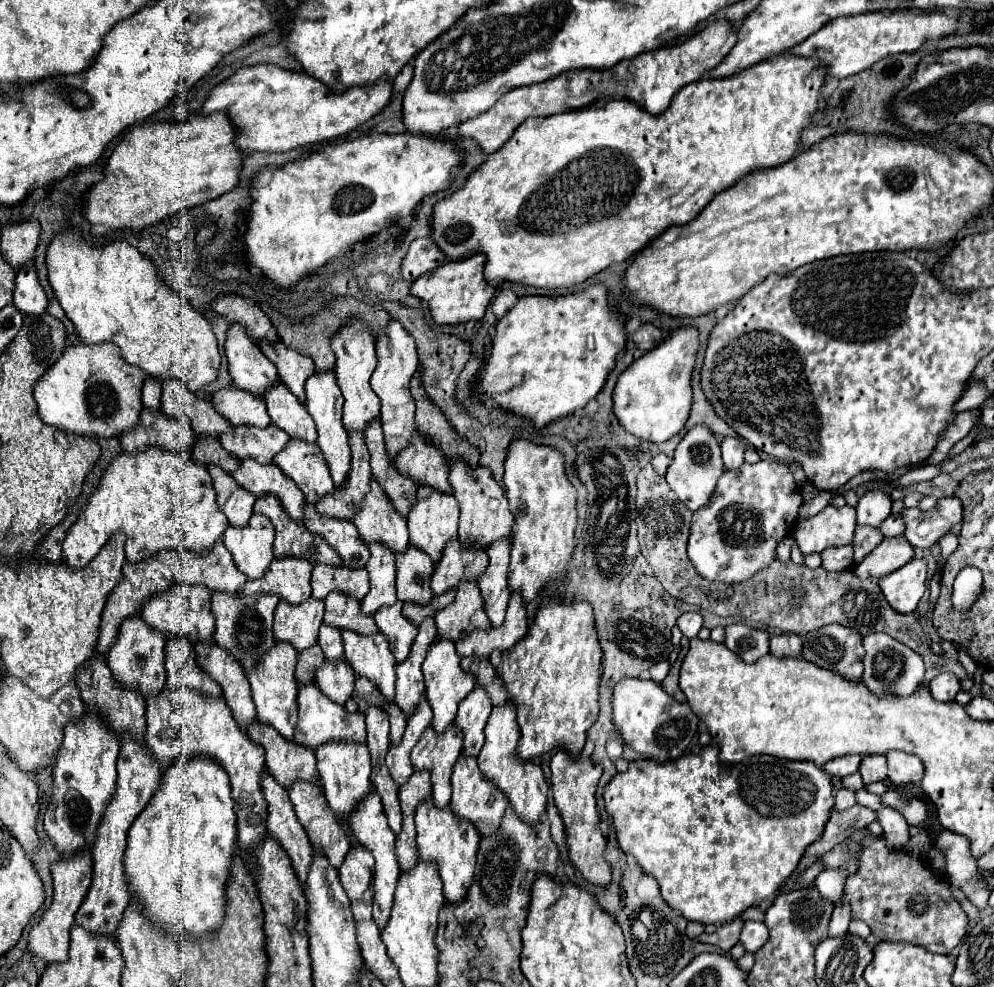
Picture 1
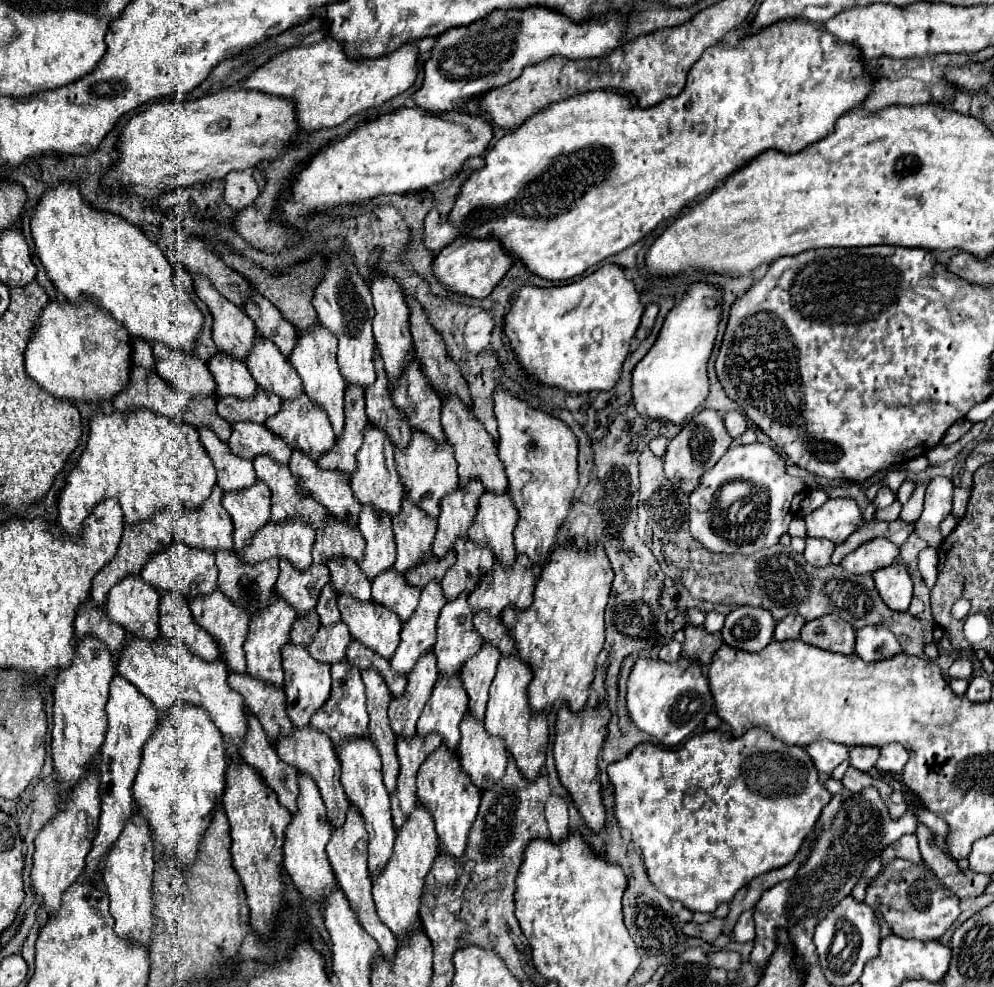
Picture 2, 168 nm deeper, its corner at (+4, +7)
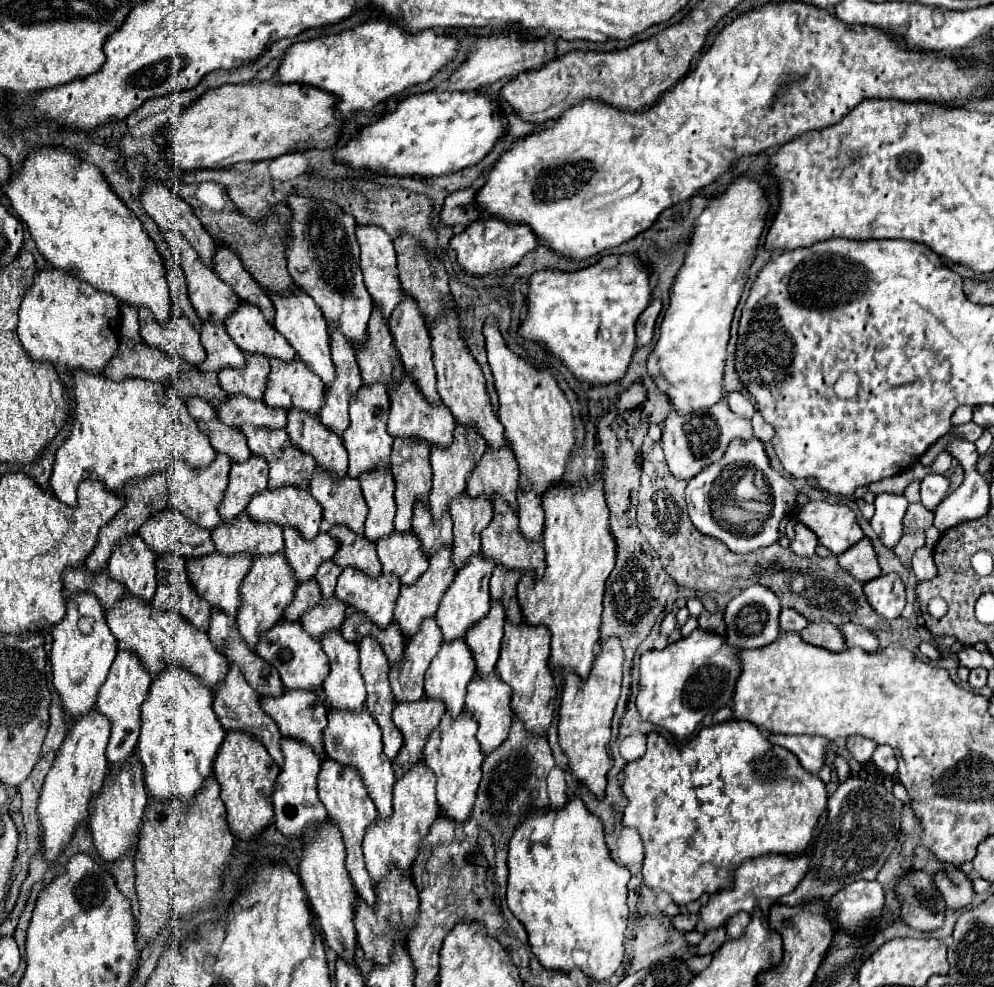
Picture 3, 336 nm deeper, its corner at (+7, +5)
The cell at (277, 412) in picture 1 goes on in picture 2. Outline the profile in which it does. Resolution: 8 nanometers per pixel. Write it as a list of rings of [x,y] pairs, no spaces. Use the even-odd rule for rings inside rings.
[[[255,336],[255,348],[251,348],[251,356],[245,360],[251,370],[255,382],[263,386],[267,392],[275,392],[281,400],[295,398],[303,392],[303,384],[295,368],[291,368],[289,360],[283,360],[283,354],[275,346],[275,342]]]

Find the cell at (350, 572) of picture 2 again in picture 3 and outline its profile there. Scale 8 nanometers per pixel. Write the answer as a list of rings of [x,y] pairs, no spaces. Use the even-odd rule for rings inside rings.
[[[334,526],[328,532],[330,538],[338,542],[338,550],[332,558],[336,566],[340,568],[356,568],[364,572],[368,578],[380,576],[380,562],[376,558],[376,550],[368,546],[368,540],[364,536],[356,538],[356,534],[348,534],[348,530],[340,530],[340,526]]]

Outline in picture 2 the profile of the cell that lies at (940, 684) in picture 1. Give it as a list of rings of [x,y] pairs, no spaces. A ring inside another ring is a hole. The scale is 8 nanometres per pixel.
[[[959,658],[949,668],[949,678],[971,678],[973,674],[973,662],[969,658]]]

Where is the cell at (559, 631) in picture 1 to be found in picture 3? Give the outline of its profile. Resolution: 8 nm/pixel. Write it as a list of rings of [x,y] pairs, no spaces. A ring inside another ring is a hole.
[[[596,482],[594,486],[588,486],[584,490],[580,488],[564,488],[564,486],[556,486],[552,490],[548,490],[548,494],[542,498],[542,508],[544,508],[544,514],[546,514],[546,524],[544,524],[544,550],[546,550],[546,572],[540,580],[532,582],[530,576],[524,576],[520,582],[518,582],[518,604],[520,604],[520,610],[522,610],[522,616],[524,616],[524,622],[528,626],[544,626],[548,628],[550,632],[550,658],[548,658],[548,666],[552,670],[560,670],[562,674],[568,674],[568,672],[574,672],[576,676],[580,676],[582,680],[588,678],[590,674],[590,668],[592,668],[592,652],[596,650],[596,644],[600,640],[600,616],[602,616],[602,598],[604,598],[604,584],[614,568],[614,560],[616,560],[616,544],[614,544],[614,536],[610,534],[610,526],[608,526],[608,506],[606,506],[606,500],[604,500],[604,492],[602,492],[602,482]]]

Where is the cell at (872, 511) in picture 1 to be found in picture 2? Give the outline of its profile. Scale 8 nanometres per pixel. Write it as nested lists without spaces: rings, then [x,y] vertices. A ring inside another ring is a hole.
[[[881,488],[879,492],[877,492],[877,498],[875,498],[875,506],[877,508],[887,508],[887,506],[891,506],[895,502],[895,494],[889,490],[889,488]]]

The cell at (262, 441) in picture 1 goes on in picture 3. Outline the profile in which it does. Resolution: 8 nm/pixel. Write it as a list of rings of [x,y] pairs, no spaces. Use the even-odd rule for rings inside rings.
[[[248,358],[248,366],[244,370],[222,370],[218,380],[228,396],[242,394],[250,400],[262,400],[268,386],[268,374],[268,358]]]

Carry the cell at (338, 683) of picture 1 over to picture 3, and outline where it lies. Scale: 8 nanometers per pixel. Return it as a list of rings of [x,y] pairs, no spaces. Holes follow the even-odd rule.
[[[332,598],[332,602],[318,602],[304,618],[300,620],[302,628],[316,640],[320,640],[328,630],[340,630],[342,622],[346,618],[346,606],[338,598]]]

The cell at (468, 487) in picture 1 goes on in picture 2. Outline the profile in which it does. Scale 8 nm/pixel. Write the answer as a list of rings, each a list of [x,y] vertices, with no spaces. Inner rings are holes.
[[[443,396],[443,412],[441,422],[449,444],[455,450],[455,458],[459,462],[459,480],[467,484],[471,478],[479,478],[487,490],[503,494],[507,490],[507,476],[503,472],[503,462],[497,454],[497,444],[493,436],[483,428],[483,424],[473,414],[473,408],[467,408],[459,396]]]

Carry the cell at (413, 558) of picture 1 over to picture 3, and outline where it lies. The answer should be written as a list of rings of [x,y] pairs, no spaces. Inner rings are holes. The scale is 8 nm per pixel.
[[[394,442],[392,444],[392,474],[396,480],[396,518],[394,518],[394,530],[398,534],[408,534],[414,508],[416,504],[424,504],[426,508],[430,506],[430,490],[432,490],[432,470],[430,470],[430,460],[428,460],[428,446],[412,446],[412,442]]]

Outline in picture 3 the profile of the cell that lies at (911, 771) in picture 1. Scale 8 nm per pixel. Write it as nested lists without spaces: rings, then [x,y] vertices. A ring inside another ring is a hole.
[[[878,746],[874,756],[872,756],[874,764],[888,776],[894,776],[896,774],[896,768],[898,768],[898,762],[896,762],[896,754],[890,746]]]

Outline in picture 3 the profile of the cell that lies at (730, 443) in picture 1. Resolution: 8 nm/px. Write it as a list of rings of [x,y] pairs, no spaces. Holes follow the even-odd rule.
[[[732,392],[728,396],[728,406],[740,418],[752,418],[752,414],[754,414],[754,402],[752,402],[752,398],[748,398],[742,392]]]

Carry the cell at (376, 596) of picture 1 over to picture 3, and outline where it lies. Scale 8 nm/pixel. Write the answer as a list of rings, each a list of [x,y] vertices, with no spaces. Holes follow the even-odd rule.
[[[372,474],[360,482],[362,496],[368,504],[366,518],[366,538],[372,544],[388,538],[392,530],[392,520],[396,514],[394,506],[394,478],[384,478],[384,474]]]

